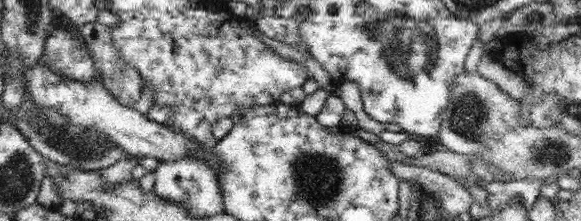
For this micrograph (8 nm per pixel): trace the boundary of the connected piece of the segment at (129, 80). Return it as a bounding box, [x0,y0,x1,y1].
[79,22,143,108]

